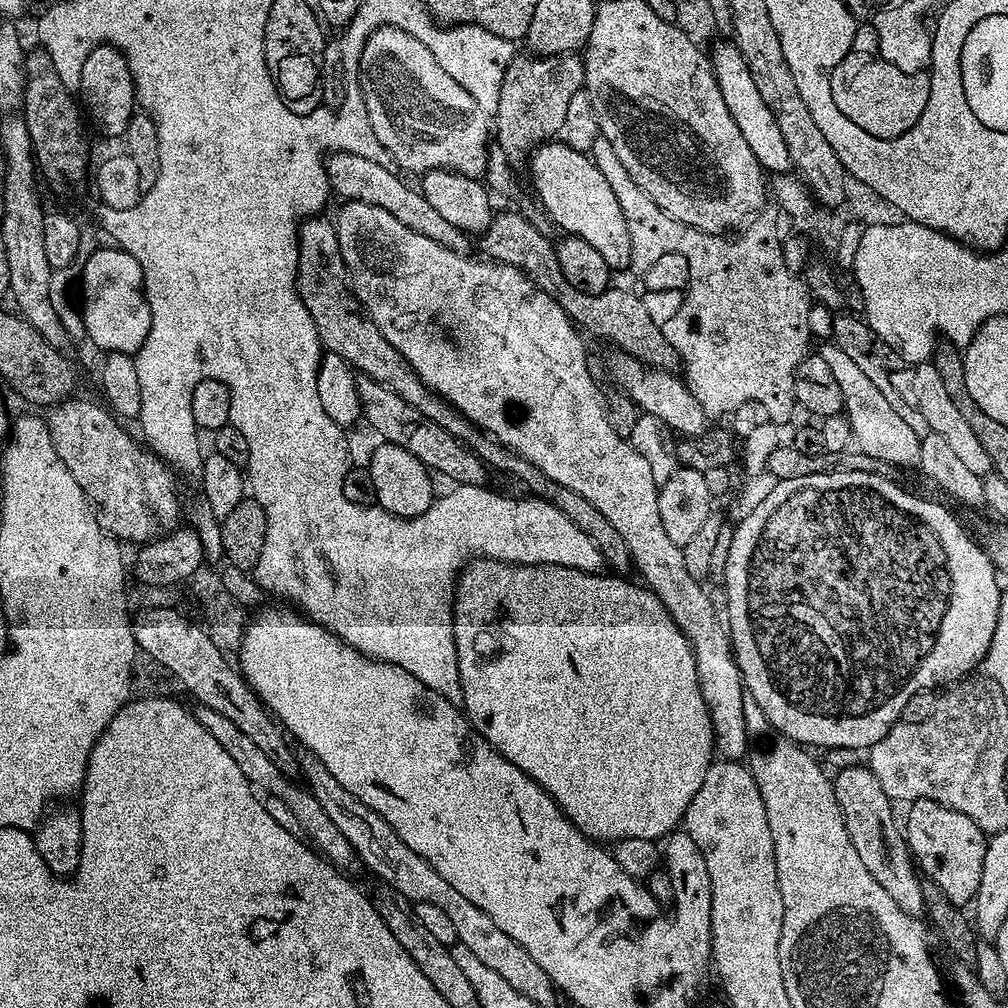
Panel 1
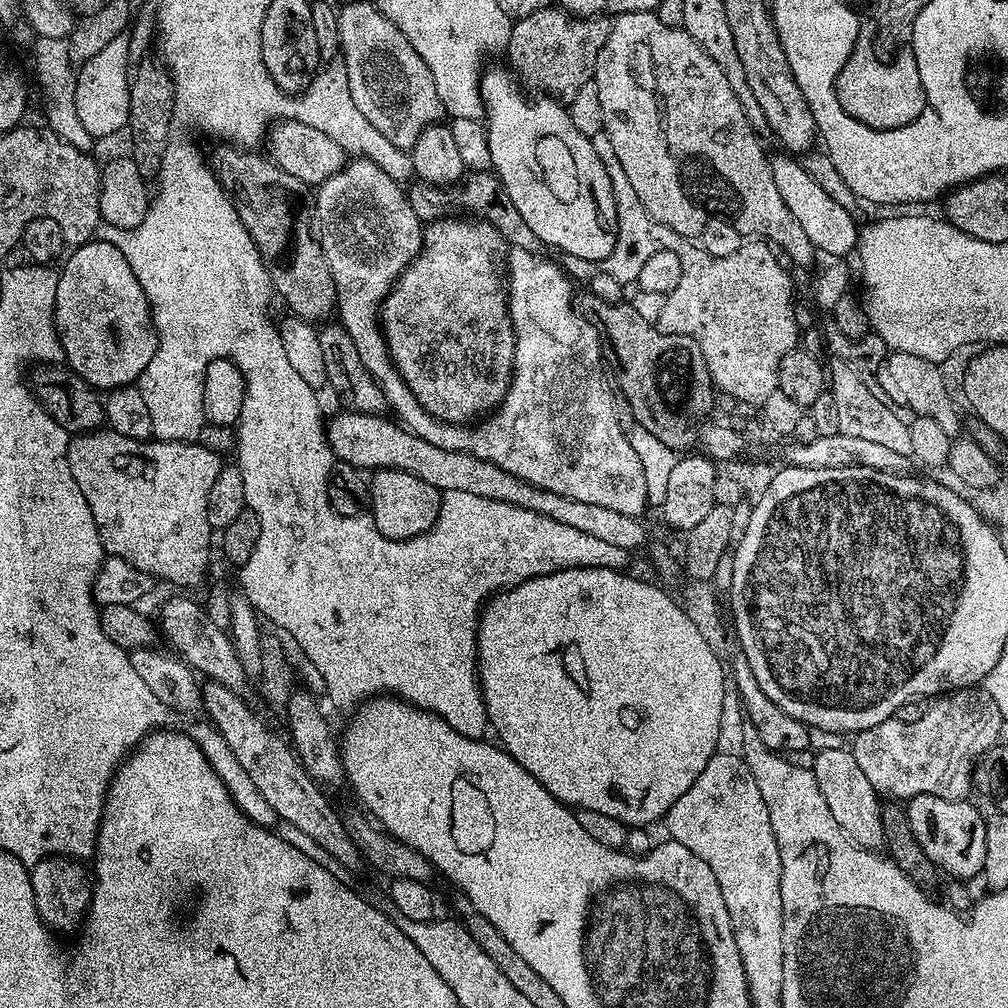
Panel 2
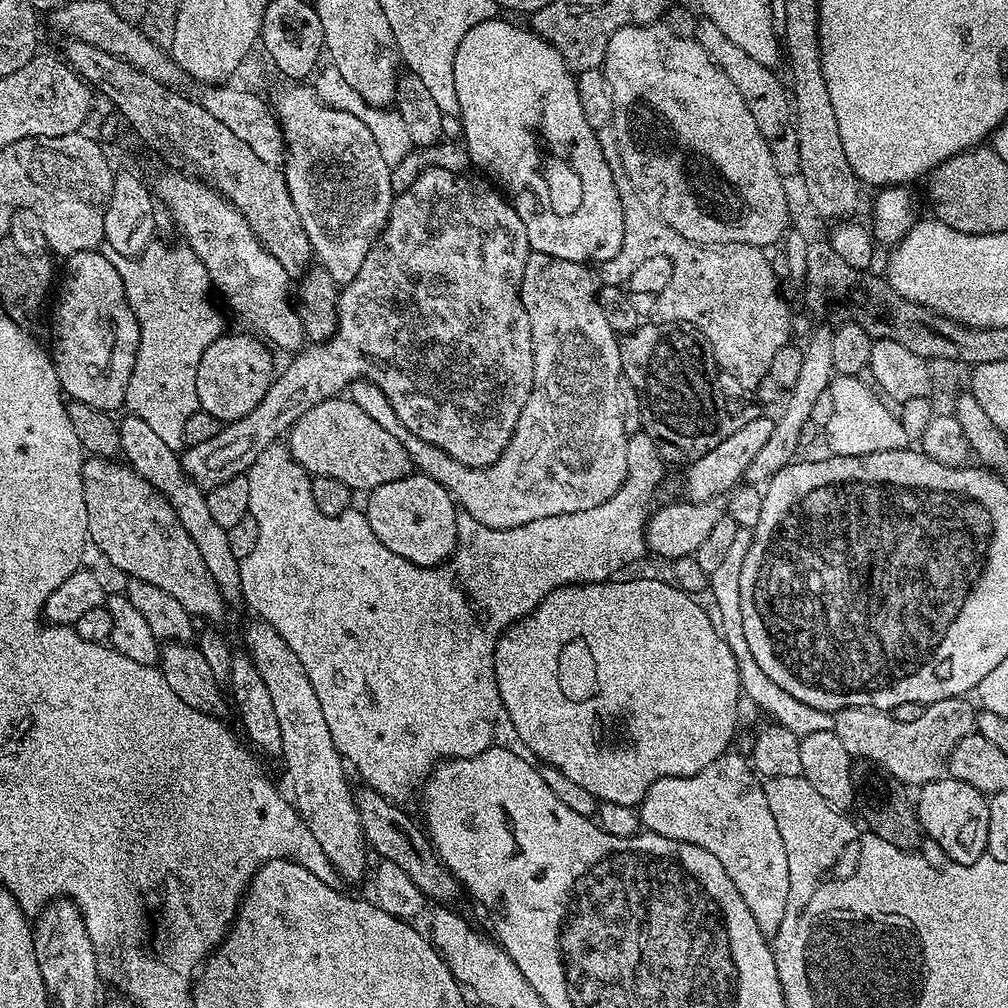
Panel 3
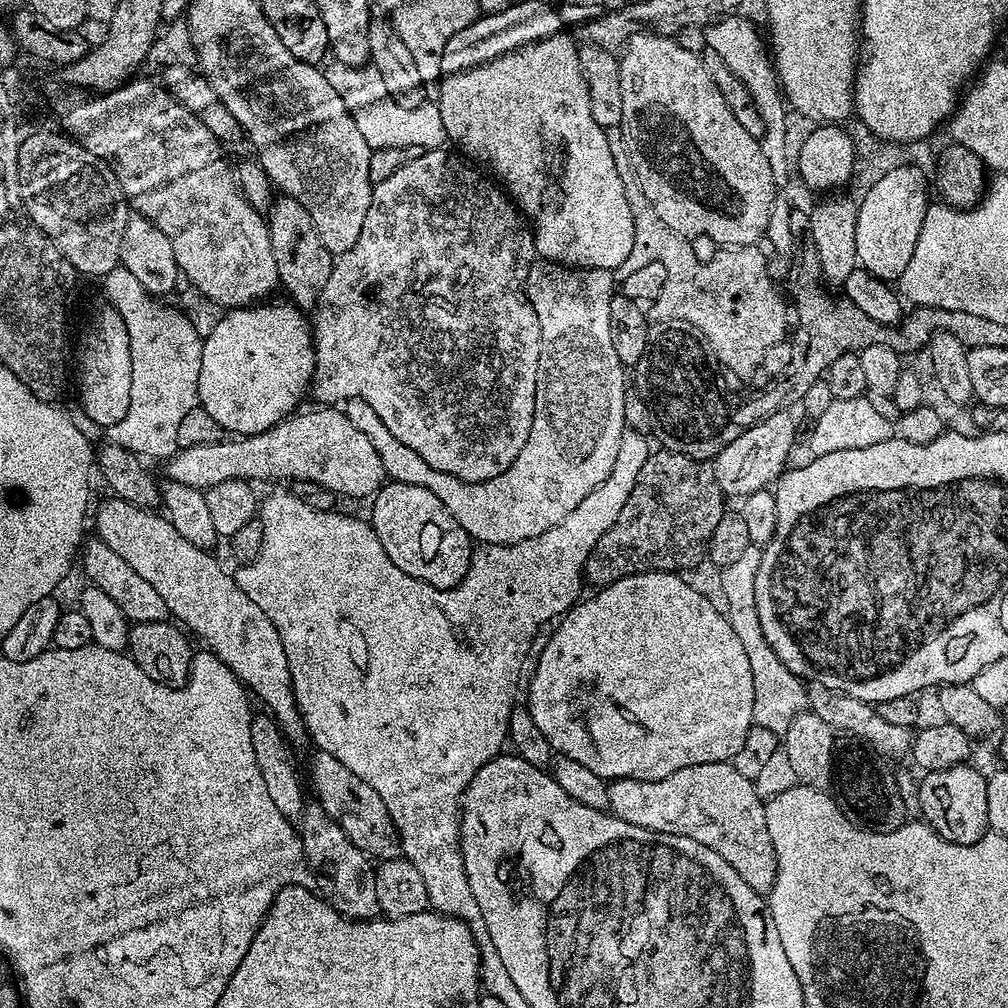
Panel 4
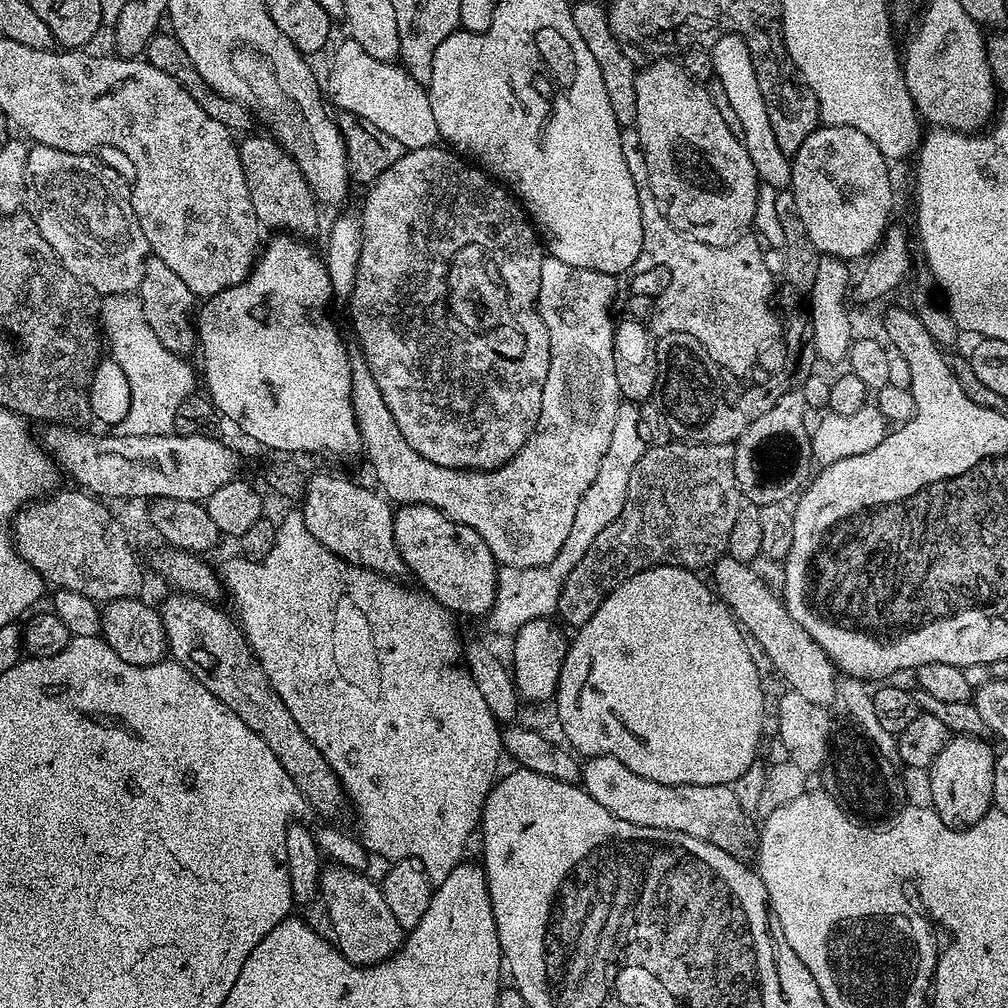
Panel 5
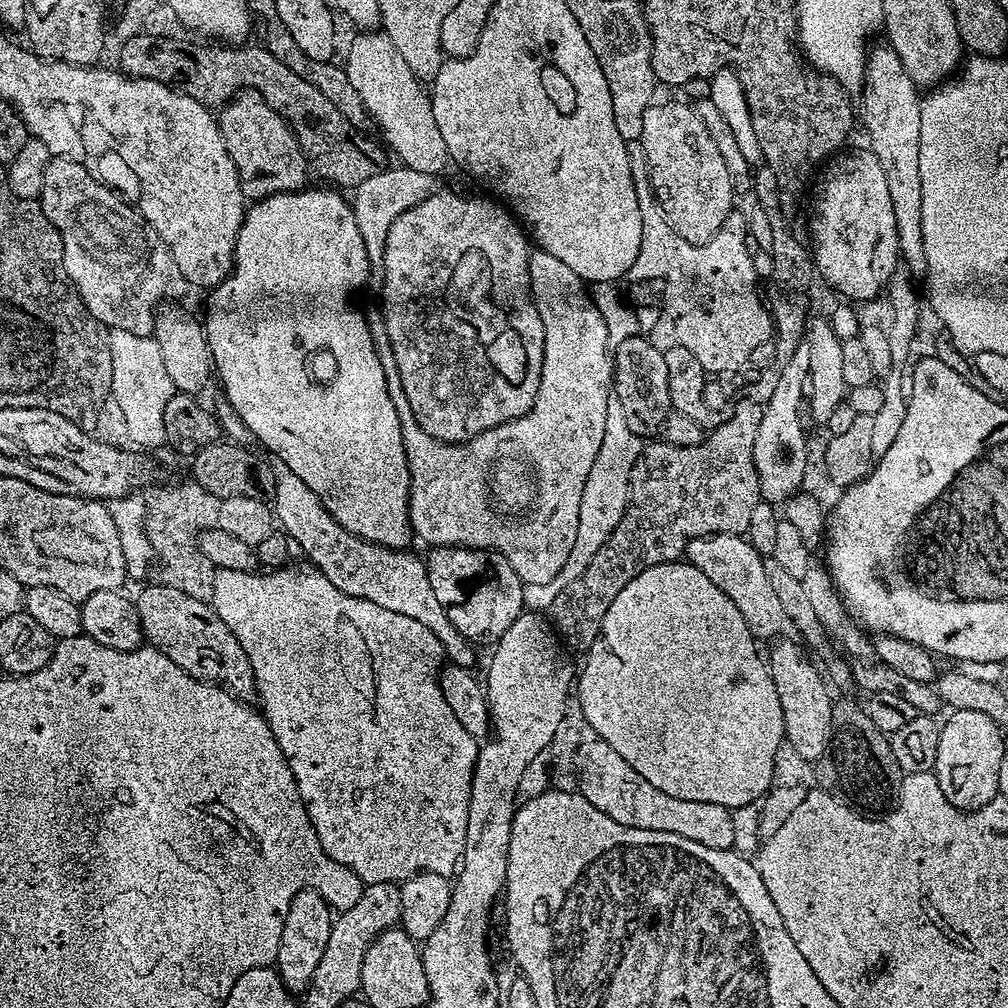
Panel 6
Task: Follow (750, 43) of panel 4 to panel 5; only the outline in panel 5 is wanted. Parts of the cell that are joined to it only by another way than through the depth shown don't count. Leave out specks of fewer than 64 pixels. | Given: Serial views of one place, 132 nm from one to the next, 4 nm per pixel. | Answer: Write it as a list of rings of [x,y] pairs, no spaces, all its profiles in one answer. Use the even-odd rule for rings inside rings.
[[[724,33],[717,37],[710,46],[711,60],[714,62],[715,79],[720,82],[722,92],[739,124],[742,126],[742,139],[747,146],[747,153],[754,162],[757,177],[765,184],[777,190],[791,185],[792,167],[787,153],[777,144],[776,135],[766,114],[765,100],[758,89],[757,74],[750,58],[749,47],[740,35]]]

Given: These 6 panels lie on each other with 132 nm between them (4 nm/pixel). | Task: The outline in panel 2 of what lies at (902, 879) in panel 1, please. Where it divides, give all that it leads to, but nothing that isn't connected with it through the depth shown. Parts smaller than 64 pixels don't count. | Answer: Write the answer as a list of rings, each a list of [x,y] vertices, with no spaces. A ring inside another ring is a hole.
[[[844,747],[816,752],[816,761],[811,770],[818,782],[818,790],[822,790],[822,798],[826,798],[826,806],[830,806],[830,814],[834,814],[834,822],[842,826],[844,833],[859,848],[883,849],[884,831],[880,817],[882,800],[876,788],[870,786],[870,781],[858,767],[858,762],[854,762],[852,751]]]

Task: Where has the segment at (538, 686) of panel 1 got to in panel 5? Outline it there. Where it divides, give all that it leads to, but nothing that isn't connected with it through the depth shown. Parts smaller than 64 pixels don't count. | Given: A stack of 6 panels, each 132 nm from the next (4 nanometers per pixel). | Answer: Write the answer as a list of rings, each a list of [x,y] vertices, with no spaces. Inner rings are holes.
[[[658,566],[642,570],[634,574],[634,578],[626,578],[622,586],[613,590],[602,602],[602,606],[594,610],[590,622],[579,628],[575,633],[576,637],[574,635],[571,637],[568,653],[562,662],[554,705],[556,704],[556,716],[560,719],[560,728],[569,741],[564,740],[570,745],[573,753],[584,758],[590,756],[618,758],[618,762],[622,762],[622,766],[630,766],[634,774],[650,778],[650,782],[662,782],[670,786],[714,786],[715,784],[731,786],[740,774],[745,773],[748,766],[758,760],[756,751],[760,748],[760,742],[762,743],[766,709],[764,709],[764,688],[760,685],[760,672],[756,669],[755,658],[752,657],[753,649],[741,625],[728,609],[728,605],[707,583],[704,585],[696,576],[699,575],[695,571],[674,566]]]

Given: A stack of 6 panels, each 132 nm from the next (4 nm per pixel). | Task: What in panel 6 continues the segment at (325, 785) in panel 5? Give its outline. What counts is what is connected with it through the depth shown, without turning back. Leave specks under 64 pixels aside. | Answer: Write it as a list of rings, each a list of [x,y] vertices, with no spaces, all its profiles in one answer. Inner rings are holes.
[[[154,582],[134,596],[134,603],[138,610],[138,622],[142,622],[145,641],[166,654],[174,666],[186,670],[186,674],[194,678],[219,684],[239,700],[248,702],[256,696],[256,679],[254,670],[250,670],[246,650],[242,650],[242,644],[230,626],[218,618],[209,601],[192,598],[174,586]]]

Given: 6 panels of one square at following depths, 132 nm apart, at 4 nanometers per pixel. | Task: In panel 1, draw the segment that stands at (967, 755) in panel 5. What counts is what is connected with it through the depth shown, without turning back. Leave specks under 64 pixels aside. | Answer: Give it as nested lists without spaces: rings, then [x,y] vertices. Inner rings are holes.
[[[913,800],[909,808],[912,809],[908,812],[906,839],[919,871],[952,904],[971,905],[978,894],[978,882],[982,882],[982,862],[988,845],[985,832],[966,814],[958,814],[958,810],[950,810],[933,800]]]

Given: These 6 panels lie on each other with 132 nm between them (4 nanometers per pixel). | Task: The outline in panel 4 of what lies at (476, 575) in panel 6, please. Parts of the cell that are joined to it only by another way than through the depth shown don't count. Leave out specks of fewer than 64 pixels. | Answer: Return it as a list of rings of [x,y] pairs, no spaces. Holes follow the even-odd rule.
[[[394,480],[385,483],[371,497],[370,504],[372,529],[378,534],[378,542],[382,542],[382,550],[386,550],[398,570],[435,588],[456,588],[463,582],[466,570],[470,570],[474,541],[426,486],[410,486]]]

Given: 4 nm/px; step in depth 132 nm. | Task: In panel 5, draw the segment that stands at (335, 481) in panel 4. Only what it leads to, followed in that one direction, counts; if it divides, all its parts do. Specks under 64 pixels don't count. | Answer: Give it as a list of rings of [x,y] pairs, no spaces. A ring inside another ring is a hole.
[[[52,424],[42,435],[42,442],[47,448],[47,453],[51,456],[59,465],[61,469],[64,468],[77,480],[79,487],[83,491],[97,497],[107,498],[112,500],[144,500],[143,502],[151,501],[157,496],[165,496],[166,498],[182,498],[183,500],[198,500],[206,502],[210,498],[210,494],[214,494],[214,490],[219,490],[221,486],[226,486],[226,482],[237,479],[238,473],[236,472],[240,468],[240,460],[236,457],[236,452],[232,448],[227,448],[226,445],[220,441],[220,438],[216,436],[178,436],[175,434],[169,434],[167,436],[122,436],[119,434],[113,434],[113,436],[95,436],[92,432],[84,432],[88,430],[81,430],[76,426],[65,426],[62,424]]]

